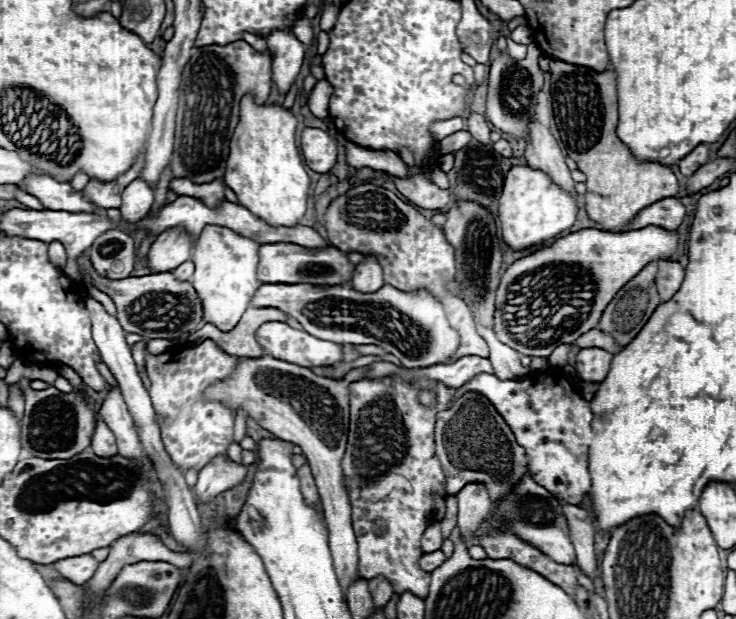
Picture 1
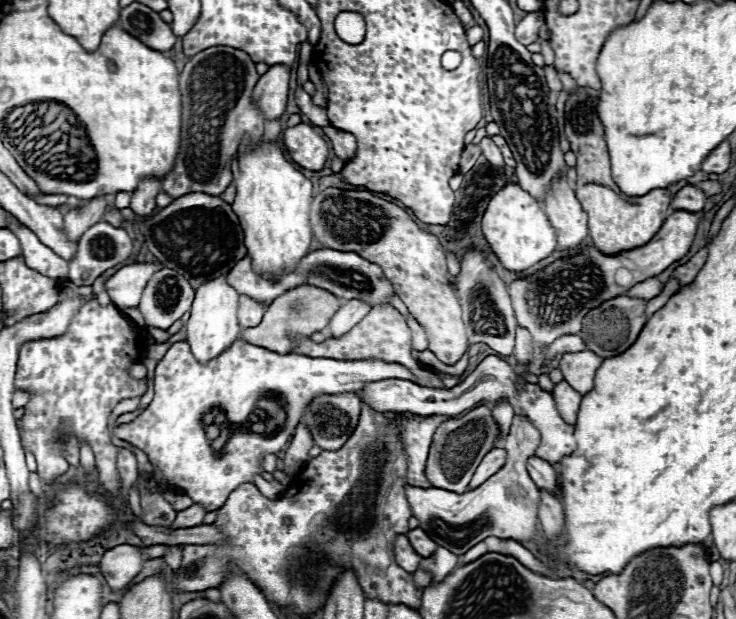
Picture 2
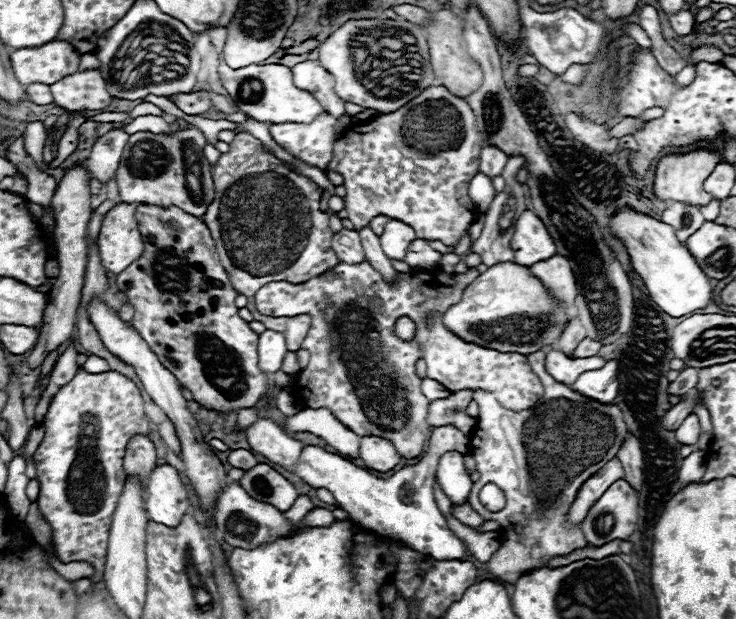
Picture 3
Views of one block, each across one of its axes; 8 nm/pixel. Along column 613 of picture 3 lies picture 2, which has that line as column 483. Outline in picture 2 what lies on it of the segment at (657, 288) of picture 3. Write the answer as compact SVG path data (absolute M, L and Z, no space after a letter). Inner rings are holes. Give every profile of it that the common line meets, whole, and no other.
M518 184L504 186L492 198L482 218L482 232L502 266L514 272L522 272L534 266L556 250L556 230L552 230L542 202L532 198Z

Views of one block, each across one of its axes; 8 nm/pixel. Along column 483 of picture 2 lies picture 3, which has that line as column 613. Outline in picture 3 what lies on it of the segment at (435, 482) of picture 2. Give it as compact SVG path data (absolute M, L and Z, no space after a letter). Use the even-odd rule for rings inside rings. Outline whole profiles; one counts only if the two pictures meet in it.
M544 350L524 356L544 386L544 396L536 406L512 412L500 406L492 392L474 390L480 416L470 436L470 452L476 460L480 478L474 482L468 502L486 520L498 520L500 530L506 530L504 546L490 558L490 570L500 582L516 582L522 574L538 568L544 560L588 546L582 530L562 530L562 516L576 498L576 490L618 456L628 436L628 428L618 406L600 404L574 392L566 384L556 382L546 370ZM518 444L522 450L516 450ZM514 454L520 454L520 458ZM536 480L548 480L548 486L538 486L544 482ZM488 482L500 486L506 494L506 506L500 512L486 510L478 500L480 488Z

